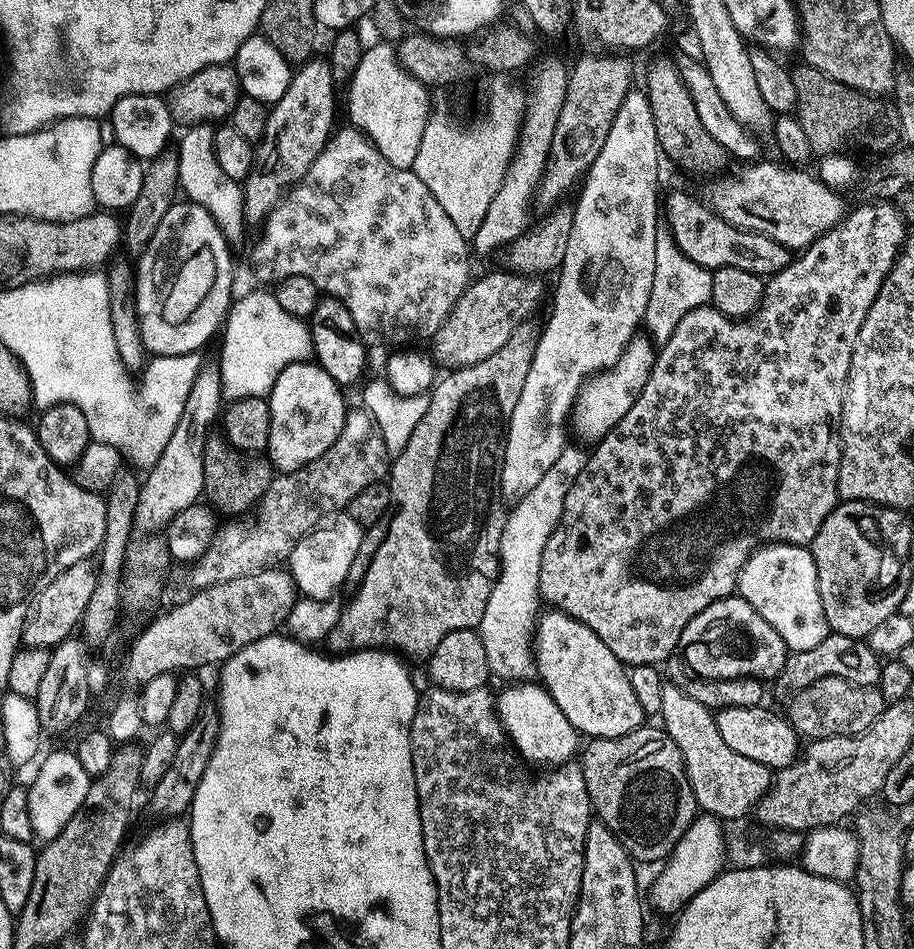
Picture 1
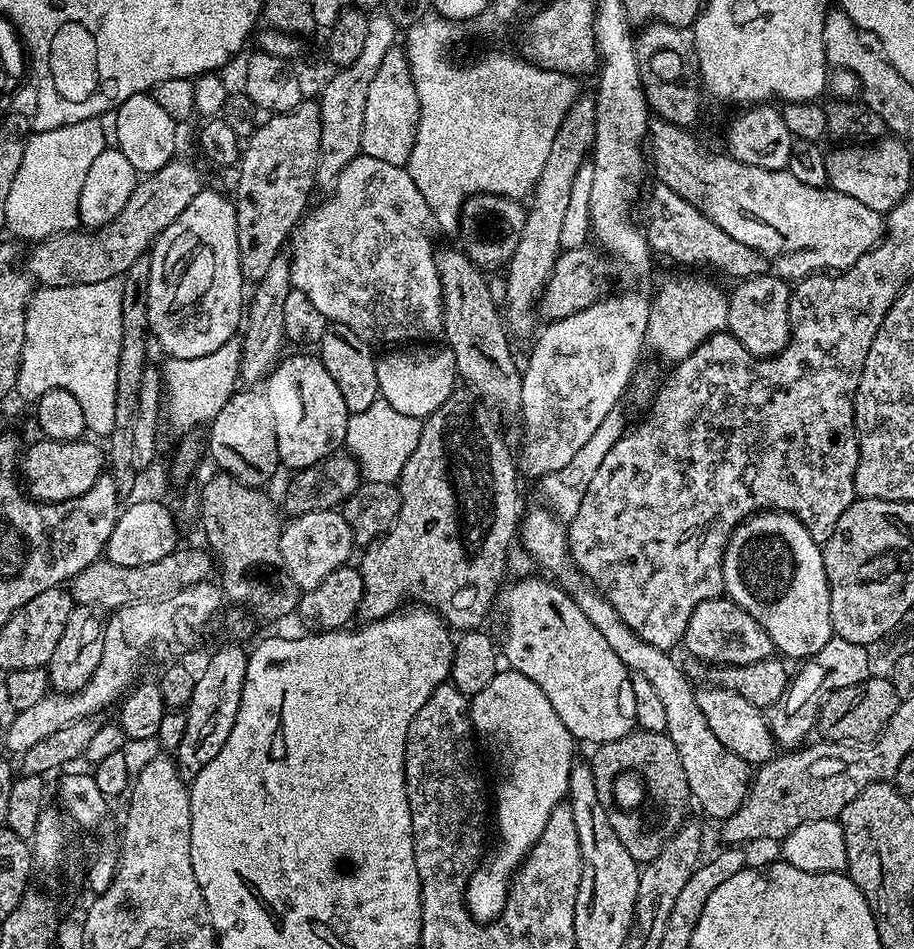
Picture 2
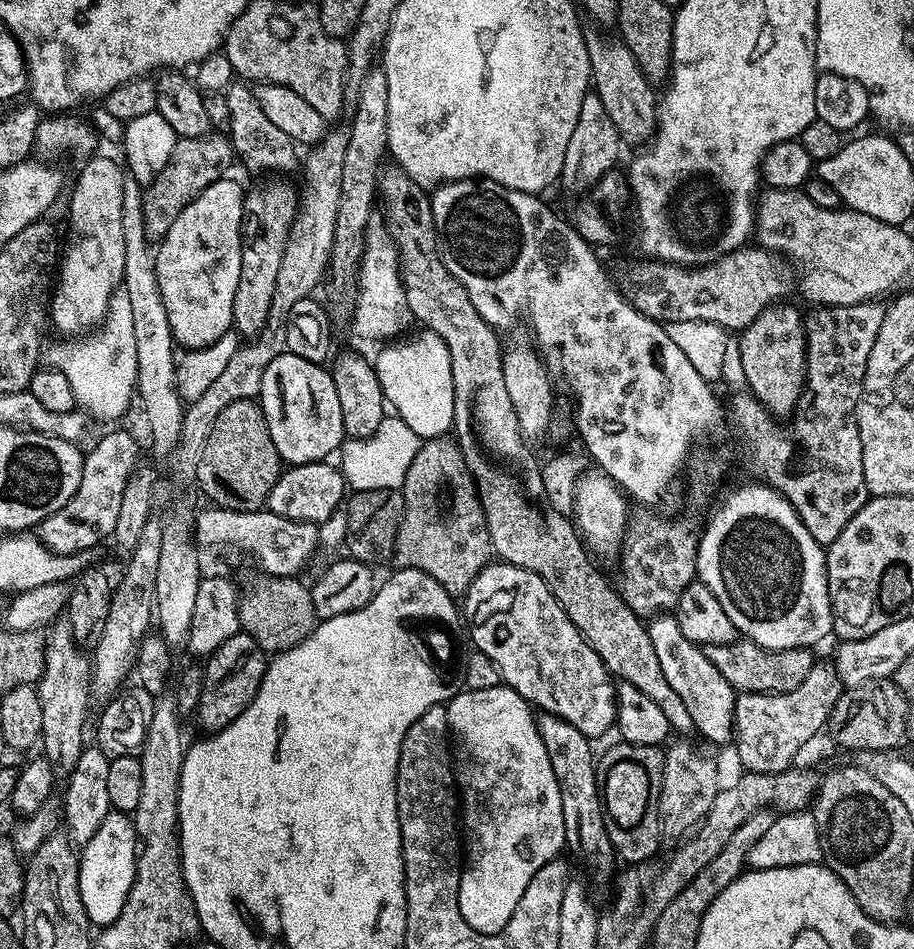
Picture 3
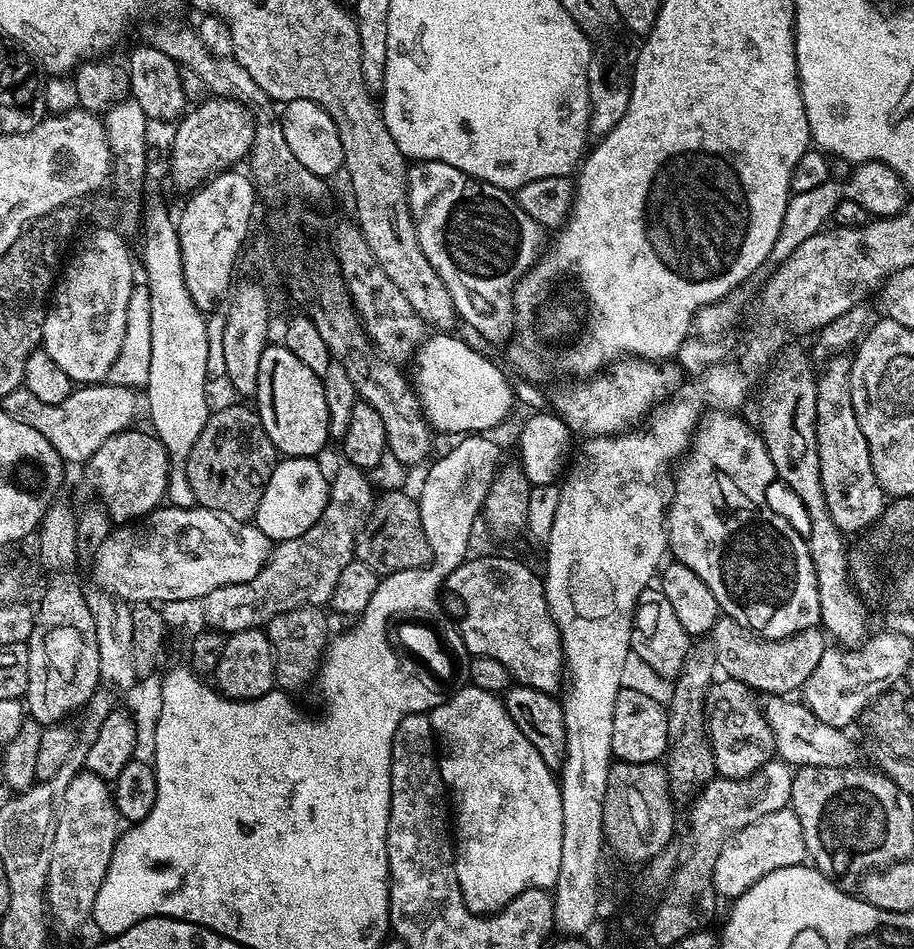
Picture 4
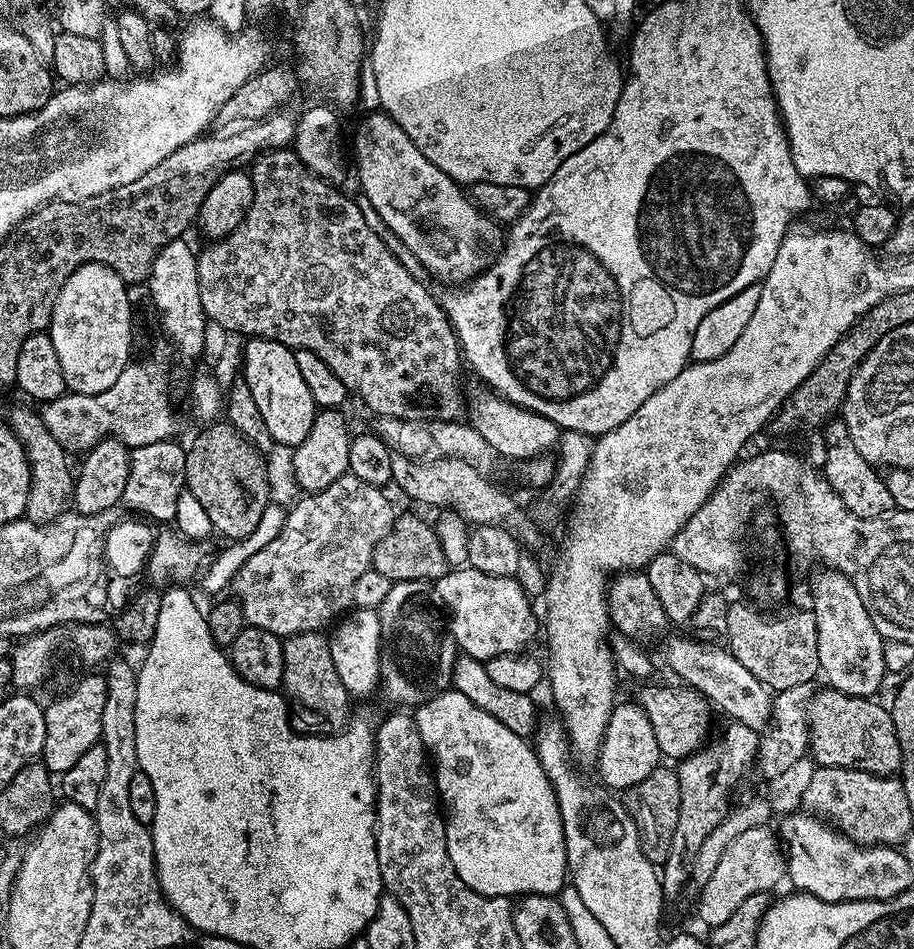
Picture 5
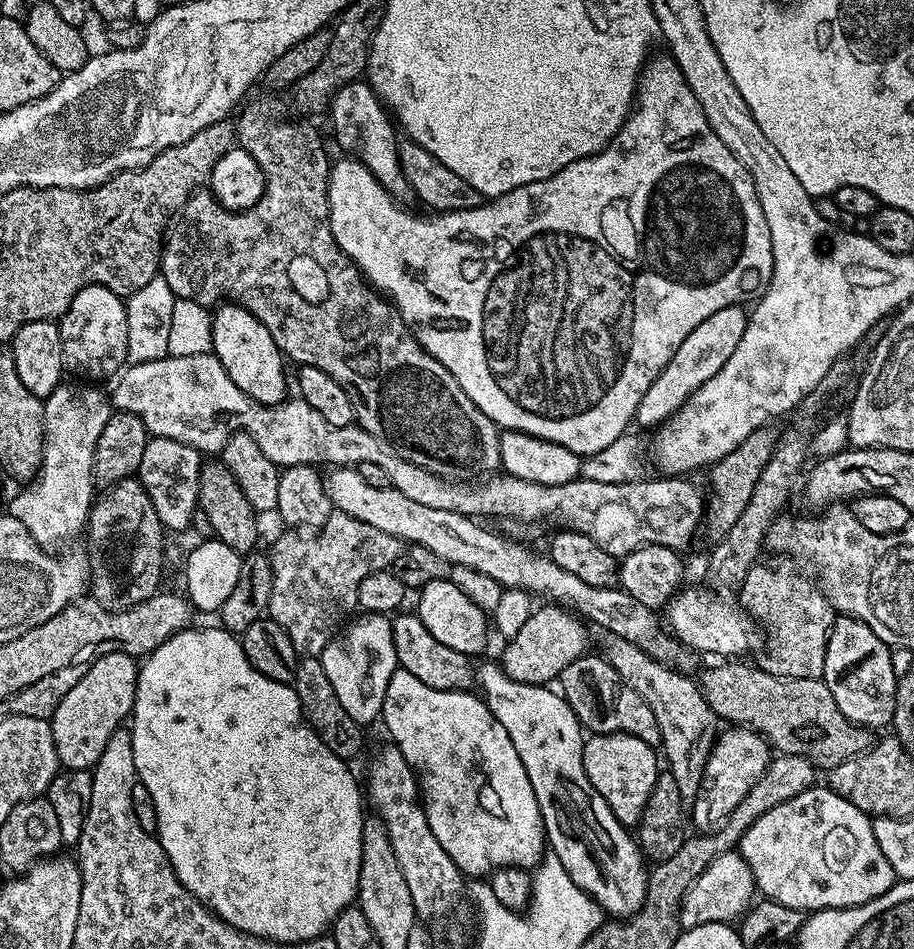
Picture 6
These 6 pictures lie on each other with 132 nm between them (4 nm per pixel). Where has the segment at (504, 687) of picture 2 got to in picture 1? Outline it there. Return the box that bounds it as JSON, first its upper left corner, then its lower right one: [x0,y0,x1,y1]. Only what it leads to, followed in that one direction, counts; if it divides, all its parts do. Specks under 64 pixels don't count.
[498,682,578,766]

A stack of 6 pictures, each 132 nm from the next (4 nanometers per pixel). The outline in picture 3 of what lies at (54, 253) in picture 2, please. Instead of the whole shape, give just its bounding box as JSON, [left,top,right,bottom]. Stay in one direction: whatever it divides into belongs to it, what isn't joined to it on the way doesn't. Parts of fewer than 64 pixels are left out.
[143,134,234,242]

